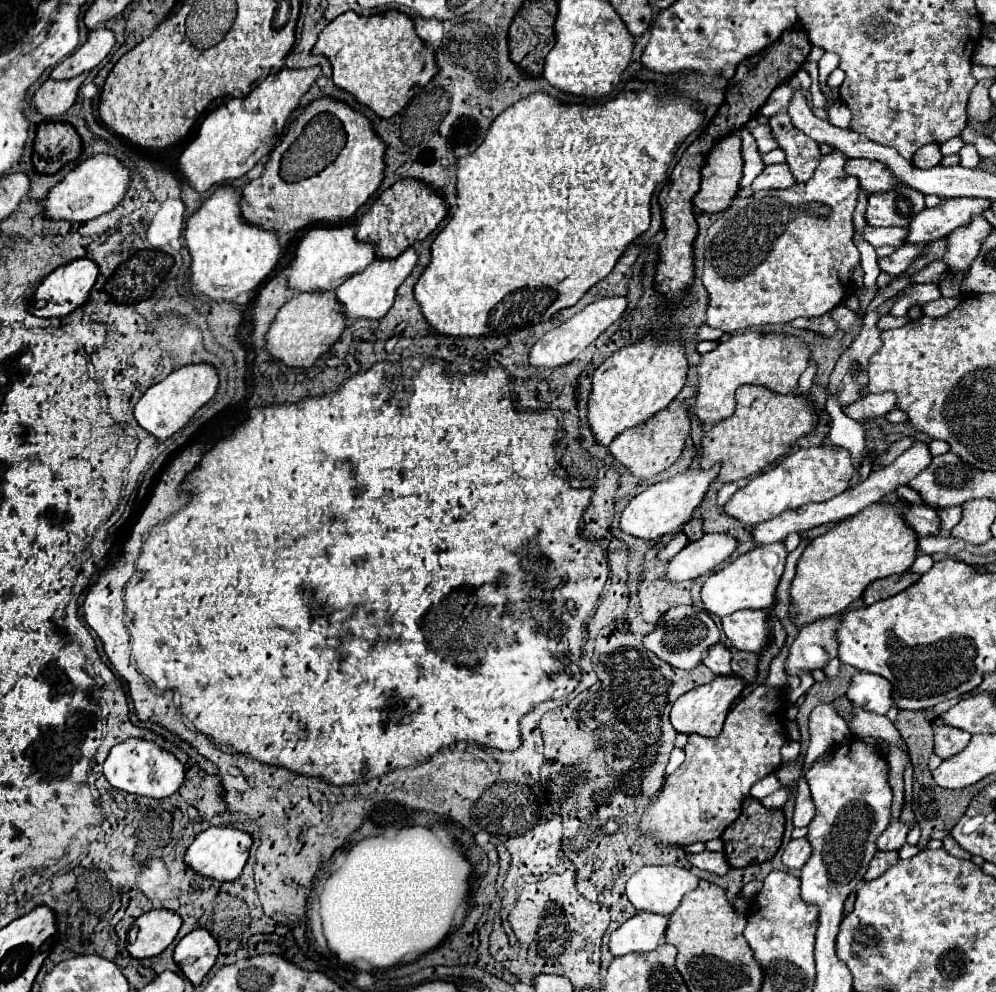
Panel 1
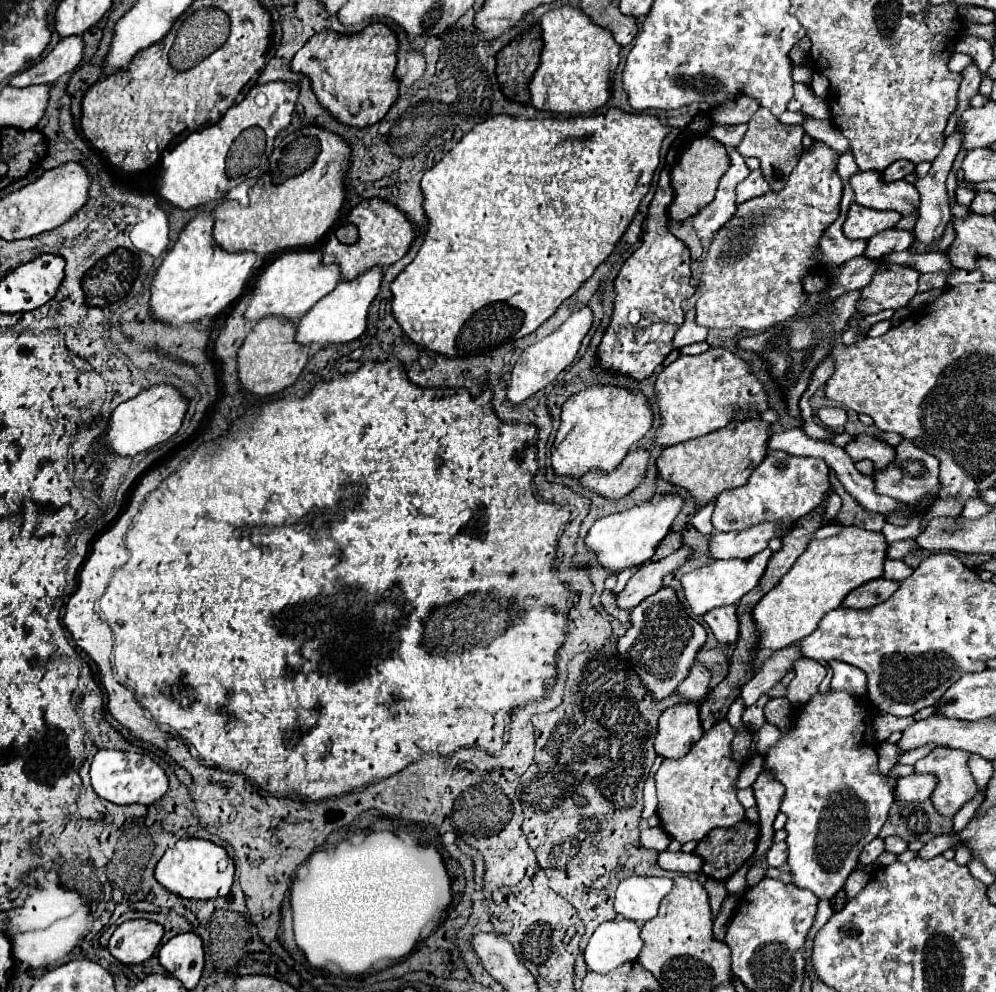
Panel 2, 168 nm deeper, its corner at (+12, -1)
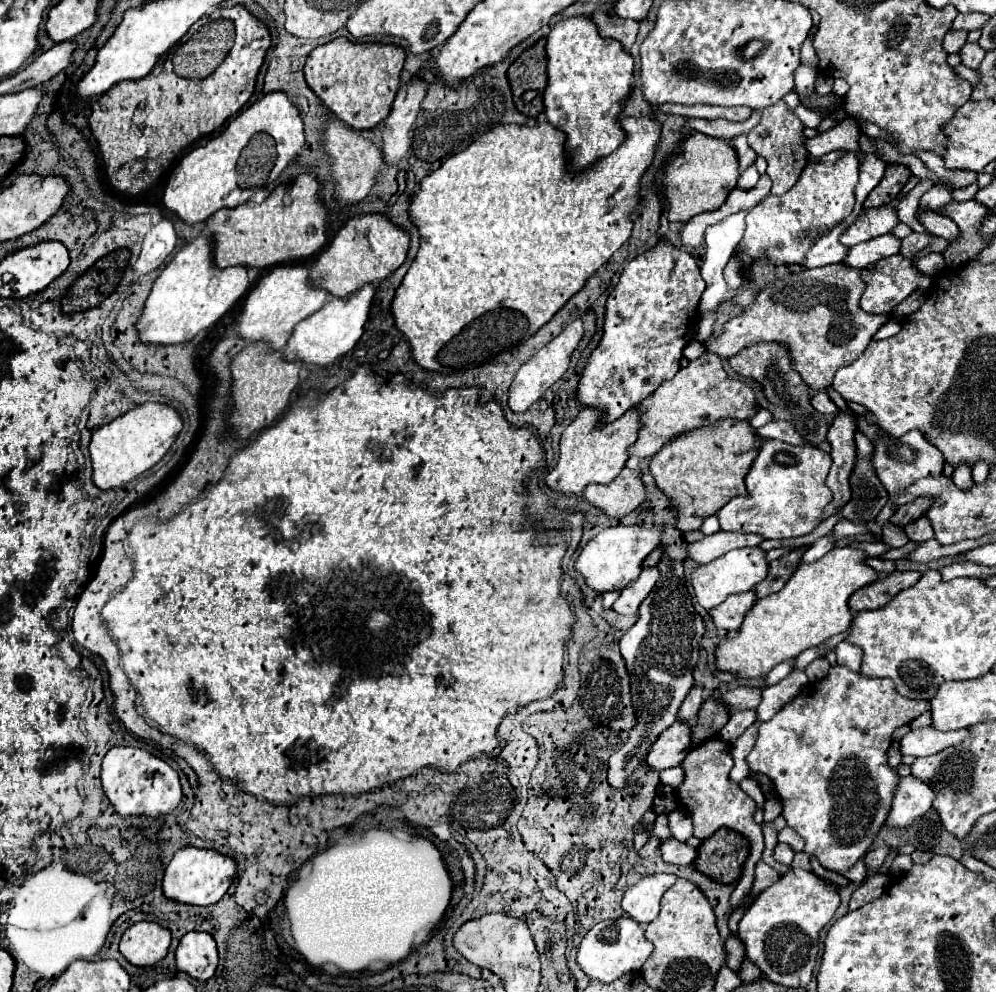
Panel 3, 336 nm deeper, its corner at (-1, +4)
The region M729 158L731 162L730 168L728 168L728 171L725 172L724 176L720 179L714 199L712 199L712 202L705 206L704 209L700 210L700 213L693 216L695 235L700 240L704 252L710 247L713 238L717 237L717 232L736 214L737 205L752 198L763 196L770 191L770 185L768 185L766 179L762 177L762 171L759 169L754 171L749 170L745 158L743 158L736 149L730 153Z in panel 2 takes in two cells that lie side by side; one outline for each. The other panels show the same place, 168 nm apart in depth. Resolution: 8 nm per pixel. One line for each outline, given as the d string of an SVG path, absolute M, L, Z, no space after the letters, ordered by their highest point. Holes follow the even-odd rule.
M736 149L730 153L729 158L730 168L720 179L714 199L700 210L700 213L693 216L695 235L700 240L704 252L710 247L713 238L717 237L717 232L736 214L736 187L751 172L746 165L745 158Z
M756 169L748 174L748 177L738 184L735 191L735 203L740 205L747 200L763 196L770 191L770 185L762 177L762 171Z

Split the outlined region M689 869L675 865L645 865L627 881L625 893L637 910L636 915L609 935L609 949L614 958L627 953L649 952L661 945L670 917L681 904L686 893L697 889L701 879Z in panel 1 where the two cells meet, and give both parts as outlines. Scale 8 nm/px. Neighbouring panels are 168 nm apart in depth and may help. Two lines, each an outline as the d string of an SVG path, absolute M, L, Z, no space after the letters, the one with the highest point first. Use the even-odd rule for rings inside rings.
M645 865L627 881L625 893L637 912L649 911L661 915L672 915L681 904L686 893L697 889L701 879L689 869L675 865Z
M639 911L609 935L614 958L627 953L649 952L661 945L669 924L669 915Z

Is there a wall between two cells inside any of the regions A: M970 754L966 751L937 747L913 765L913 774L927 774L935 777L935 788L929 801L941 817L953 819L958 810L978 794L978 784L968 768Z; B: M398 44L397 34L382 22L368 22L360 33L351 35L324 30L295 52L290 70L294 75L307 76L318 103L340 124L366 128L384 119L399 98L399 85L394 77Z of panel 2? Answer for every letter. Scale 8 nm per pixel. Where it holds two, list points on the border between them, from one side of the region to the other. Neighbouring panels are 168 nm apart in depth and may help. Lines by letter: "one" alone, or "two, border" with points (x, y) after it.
A: one
B: one

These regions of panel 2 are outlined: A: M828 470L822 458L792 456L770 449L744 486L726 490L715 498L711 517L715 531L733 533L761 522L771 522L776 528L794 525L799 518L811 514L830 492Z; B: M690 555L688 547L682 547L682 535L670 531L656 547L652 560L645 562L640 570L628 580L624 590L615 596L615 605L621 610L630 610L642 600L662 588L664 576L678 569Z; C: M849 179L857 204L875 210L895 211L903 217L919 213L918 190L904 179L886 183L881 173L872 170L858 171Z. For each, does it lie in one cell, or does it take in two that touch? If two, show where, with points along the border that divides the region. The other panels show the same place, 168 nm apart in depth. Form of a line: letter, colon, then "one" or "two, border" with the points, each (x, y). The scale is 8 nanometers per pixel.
A: one
B: two, border (681, 547), (660, 559), (652, 560)
C: one

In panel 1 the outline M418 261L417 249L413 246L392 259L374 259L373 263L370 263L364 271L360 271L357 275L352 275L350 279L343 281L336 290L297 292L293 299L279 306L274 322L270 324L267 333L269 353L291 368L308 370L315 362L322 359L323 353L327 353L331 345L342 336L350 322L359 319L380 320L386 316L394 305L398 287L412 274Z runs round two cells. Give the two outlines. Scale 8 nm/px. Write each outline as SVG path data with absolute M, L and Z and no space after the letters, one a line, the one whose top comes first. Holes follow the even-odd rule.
M413 246L392 259L376 258L364 271L343 281L335 292L349 320L351 322L359 319L380 320L386 316L394 305L398 287L412 274L418 261L417 249Z
M335 290L297 292L293 299L279 306L274 322L268 329L267 348L283 364L308 370L322 359L323 353L327 353L331 345L342 336L350 322Z

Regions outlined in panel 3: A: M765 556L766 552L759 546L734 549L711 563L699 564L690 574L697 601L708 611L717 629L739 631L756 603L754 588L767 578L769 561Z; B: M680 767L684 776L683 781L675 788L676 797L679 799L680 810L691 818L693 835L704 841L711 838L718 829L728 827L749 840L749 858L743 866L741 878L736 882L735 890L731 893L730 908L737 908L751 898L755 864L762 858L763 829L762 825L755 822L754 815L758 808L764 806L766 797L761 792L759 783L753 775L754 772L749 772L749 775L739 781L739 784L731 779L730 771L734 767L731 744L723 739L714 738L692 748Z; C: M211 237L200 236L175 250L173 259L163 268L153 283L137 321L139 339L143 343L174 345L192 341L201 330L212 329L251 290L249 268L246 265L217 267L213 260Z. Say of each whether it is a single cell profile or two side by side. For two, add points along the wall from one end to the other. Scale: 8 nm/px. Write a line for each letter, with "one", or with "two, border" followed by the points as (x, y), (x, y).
A: two, border (753, 590), (729, 594), (708, 611)
B: two, border (738, 784), (748, 796), (758, 807)
C: one

